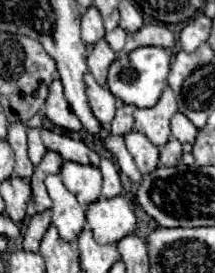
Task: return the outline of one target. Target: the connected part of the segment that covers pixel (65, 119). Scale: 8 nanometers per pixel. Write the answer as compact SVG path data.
M55 79L51 85L49 85L49 95L47 95L47 101L45 101L45 115L59 127L63 129L69 129L69 131L77 131L81 129L81 123L79 119L73 115L69 103L65 101L65 95L63 95L63 85L59 79Z

